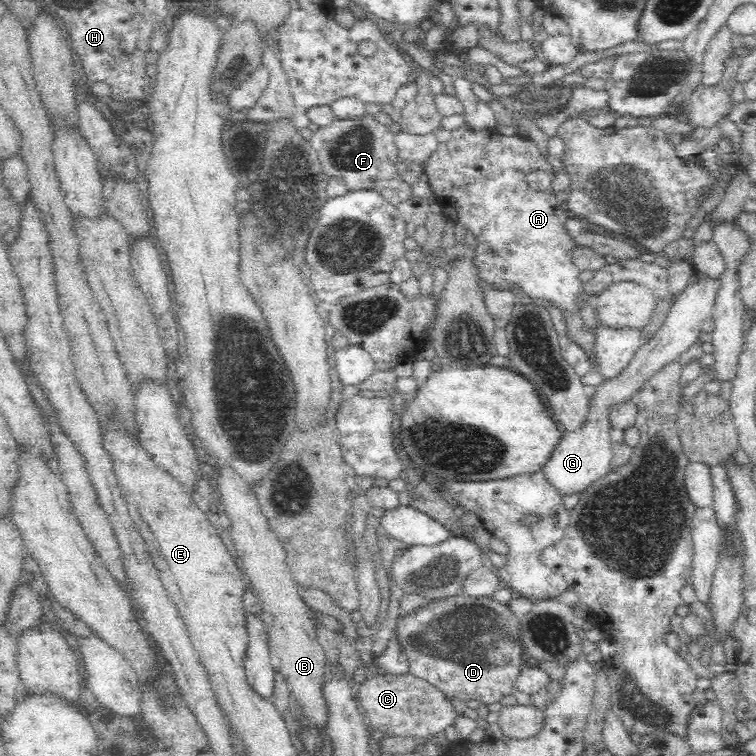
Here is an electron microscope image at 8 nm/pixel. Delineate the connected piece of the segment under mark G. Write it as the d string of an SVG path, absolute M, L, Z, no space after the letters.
M704 278L695 285L687 287L678 300L669 308L666 318L661 325L646 340L642 340L634 354L629 358L626 366L612 378L605 379L601 384L589 389L587 413L581 425L573 431L561 430L560 438L554 445L543 472L546 479L564 496L572 492L581 492L592 482L606 476L612 465L613 442L610 441L612 421L610 414L620 404L637 398L638 393L664 368L678 362L696 340L703 338L701 326L707 318L711 318L711 311L715 298L722 289L720 282Z

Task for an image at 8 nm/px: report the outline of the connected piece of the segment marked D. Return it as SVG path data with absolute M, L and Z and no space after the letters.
M463 594L434 600L414 614L399 618L398 629L400 643L410 657L411 674L441 690L457 705L467 700L492 704L511 695L525 665L520 658L519 620L508 605L493 598Z

